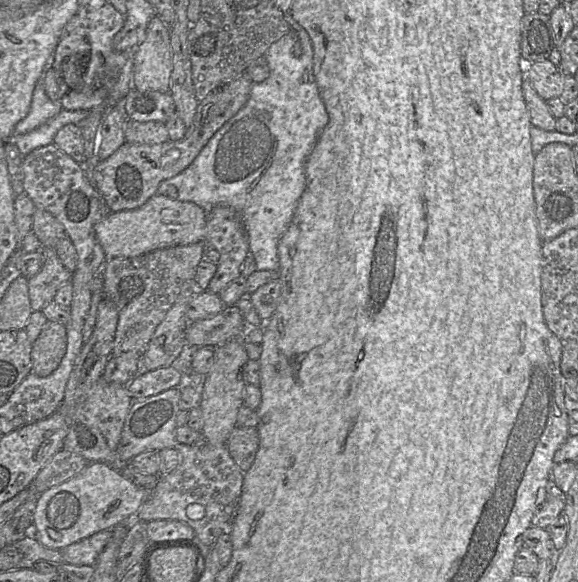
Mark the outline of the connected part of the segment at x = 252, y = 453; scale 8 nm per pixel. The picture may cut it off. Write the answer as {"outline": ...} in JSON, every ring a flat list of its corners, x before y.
{"outline":[[235,427,226,441,226,447,239,469,246,473,252,466,259,447,256,427]]}

